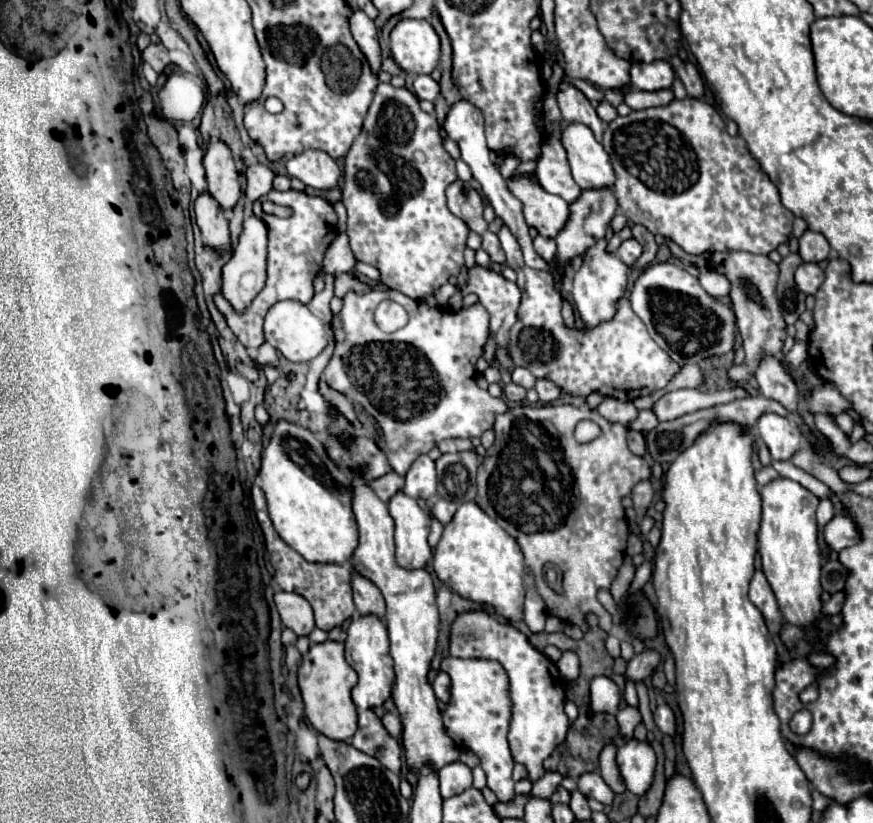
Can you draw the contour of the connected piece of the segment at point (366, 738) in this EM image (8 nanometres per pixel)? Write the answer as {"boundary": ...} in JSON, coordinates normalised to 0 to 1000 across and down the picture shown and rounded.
{"boundary":[[[417,863],[410,868],[410,887],[401,897],[401,904],[422,919],[431,919],[442,933],[458,943],[458,962],[465,972],[472,970],[472,955],[458,940],[458,902],[451,899],[438,882],[435,872],[426,863]]]}

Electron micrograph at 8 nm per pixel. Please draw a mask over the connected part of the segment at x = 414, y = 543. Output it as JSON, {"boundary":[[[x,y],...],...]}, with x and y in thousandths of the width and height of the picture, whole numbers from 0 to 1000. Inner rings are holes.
{"boundary":[[[456,598],[444,610],[447,627],[454,634],[454,680],[460,690],[486,690],[495,678],[490,663],[493,627],[479,615],[479,610],[463,598]]]}

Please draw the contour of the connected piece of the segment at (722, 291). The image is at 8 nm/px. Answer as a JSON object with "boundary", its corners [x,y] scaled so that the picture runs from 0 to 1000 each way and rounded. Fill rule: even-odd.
{"boundary":[[[802,326],[800,340],[804,340],[804,350],[818,362],[829,362],[836,355],[836,343],[816,326]]]}

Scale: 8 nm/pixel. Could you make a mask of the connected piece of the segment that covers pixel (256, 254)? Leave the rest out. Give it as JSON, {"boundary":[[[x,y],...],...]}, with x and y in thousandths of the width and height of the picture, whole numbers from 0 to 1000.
{"boundary":[[[279,265],[277,284],[273,287],[273,296],[266,304],[263,316],[254,326],[254,357],[270,374],[279,377],[291,360],[302,350],[305,343],[305,272],[293,265]]]}

